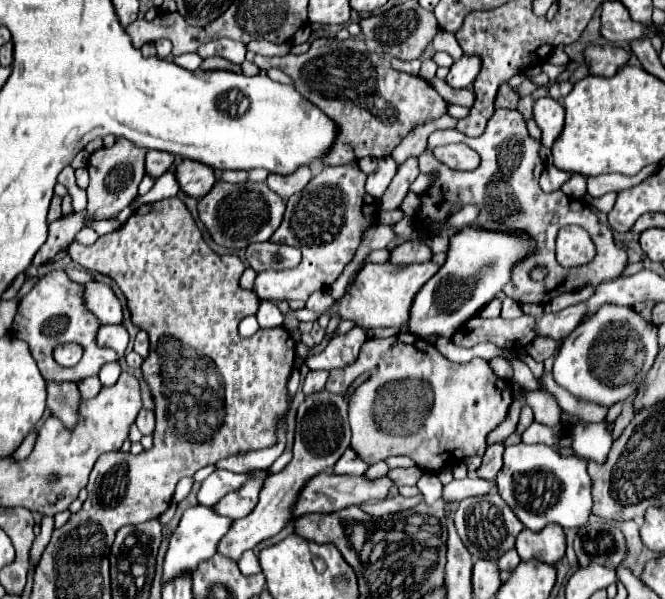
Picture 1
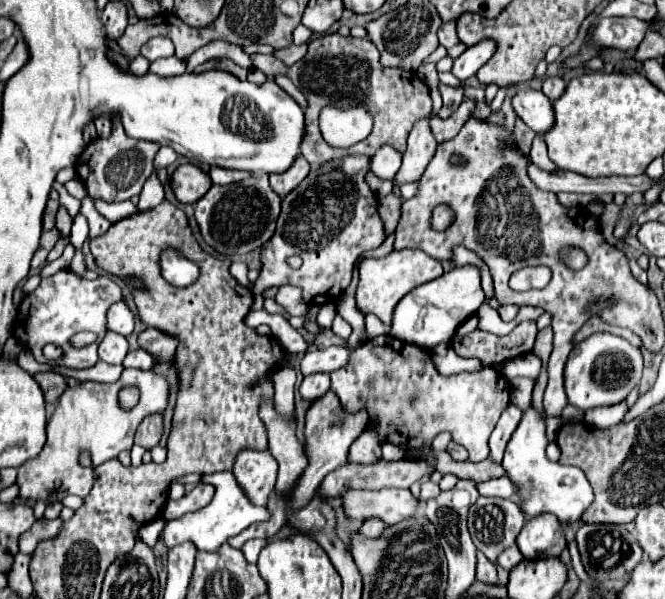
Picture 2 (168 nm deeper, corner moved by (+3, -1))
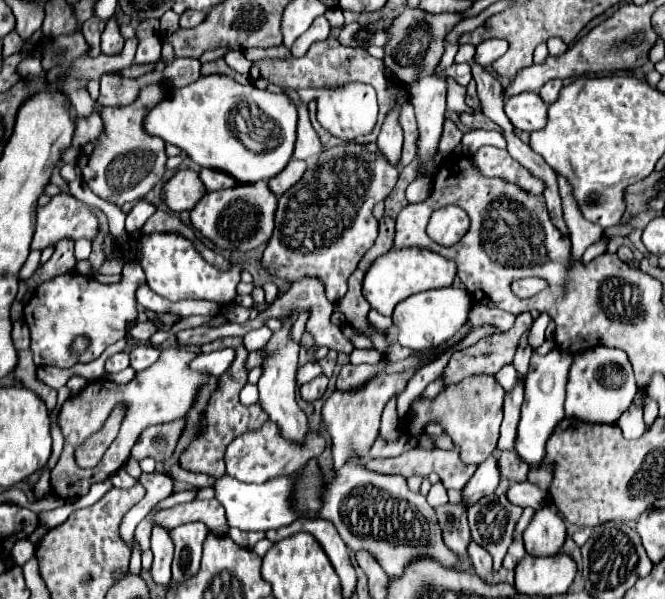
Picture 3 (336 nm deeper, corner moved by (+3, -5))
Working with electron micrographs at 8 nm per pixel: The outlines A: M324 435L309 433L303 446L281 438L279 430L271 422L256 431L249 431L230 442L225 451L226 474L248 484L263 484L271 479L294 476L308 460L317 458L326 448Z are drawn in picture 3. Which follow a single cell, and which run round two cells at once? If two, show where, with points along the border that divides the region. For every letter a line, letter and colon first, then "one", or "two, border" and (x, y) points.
A: one

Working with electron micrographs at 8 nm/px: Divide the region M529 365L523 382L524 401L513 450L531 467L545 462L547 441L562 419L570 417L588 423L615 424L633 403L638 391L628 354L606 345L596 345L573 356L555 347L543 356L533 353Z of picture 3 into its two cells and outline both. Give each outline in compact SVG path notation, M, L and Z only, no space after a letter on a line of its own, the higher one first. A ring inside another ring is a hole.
M596 345L573 355L565 387L565 417L588 423L615 424L638 391L632 364L622 349Z
M555 347L546 355L533 353L530 358L530 369L523 382L524 401L521 405L521 417L513 444L515 455L531 467L541 466L545 462L547 441L552 432L565 418L565 387L572 364L571 353Z

